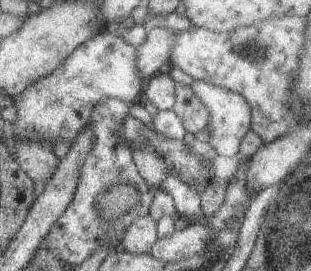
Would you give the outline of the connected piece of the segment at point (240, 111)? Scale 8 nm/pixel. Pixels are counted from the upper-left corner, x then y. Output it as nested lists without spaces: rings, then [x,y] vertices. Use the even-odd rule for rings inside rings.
[[[199,80],[191,85],[195,96],[200,99],[208,110],[208,125],[206,130],[210,134],[210,145],[216,157],[234,157],[239,153],[243,137],[251,130],[251,110],[241,96],[229,90],[214,86]]]

